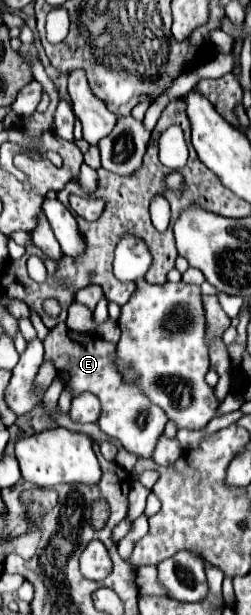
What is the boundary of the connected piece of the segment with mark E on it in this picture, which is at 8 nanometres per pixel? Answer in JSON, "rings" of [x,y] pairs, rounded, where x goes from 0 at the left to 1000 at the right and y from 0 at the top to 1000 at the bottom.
{"rings":[[[239,525],[215,535],[199,535],[199,545],[175,554],[175,571],[175,580],[215,587],[255,626],[287,633],[287,642],[359,636],[398,649],[406,668],[390,694],[422,707],[470,714],[494,724],[494,730],[542,740],[550,746],[606,746],[622,714],[637,714],[661,691],[661,675],[637,662],[606,659],[558,633],[486,623],[486,613],[446,587],[462,564],[414,551],[378,551],[363,543],[271,537],[255,525]]]}

